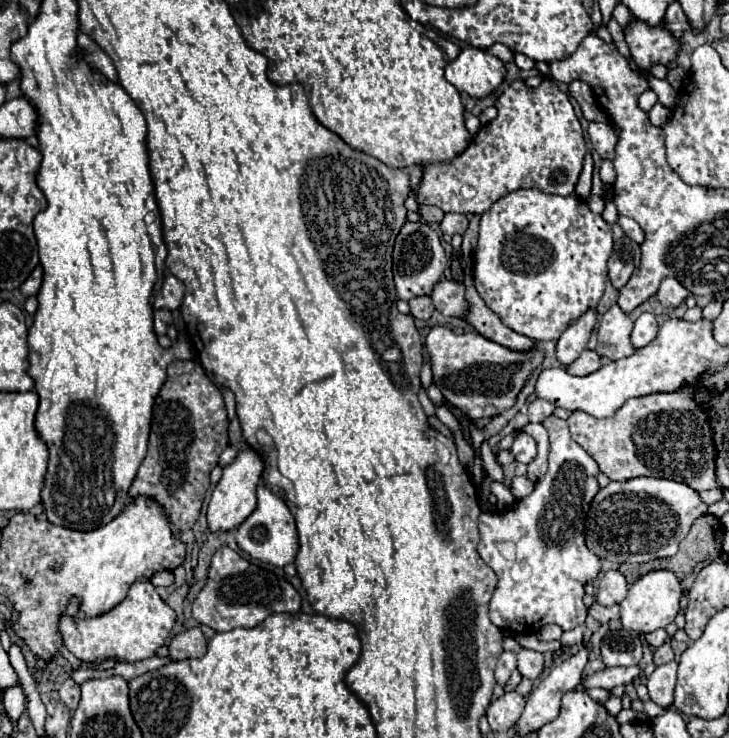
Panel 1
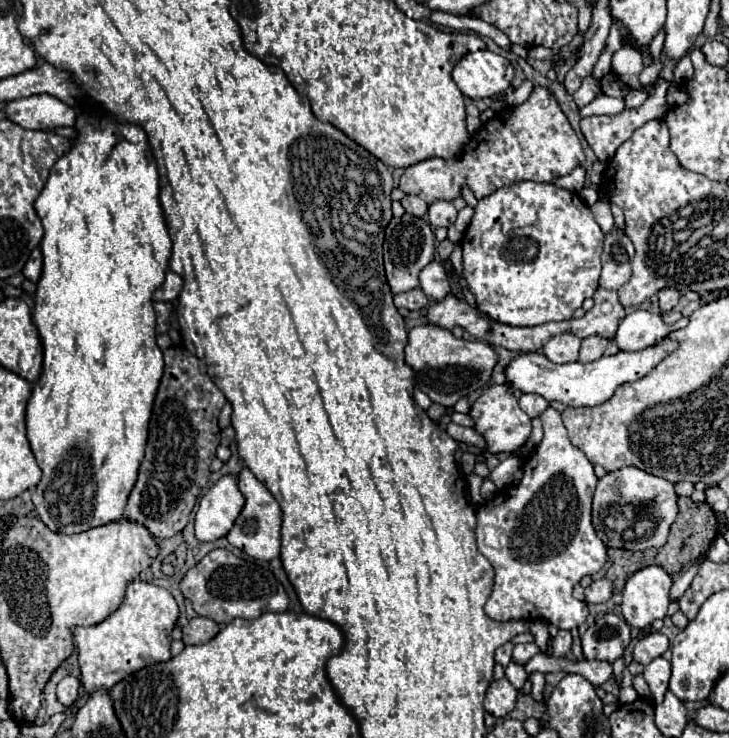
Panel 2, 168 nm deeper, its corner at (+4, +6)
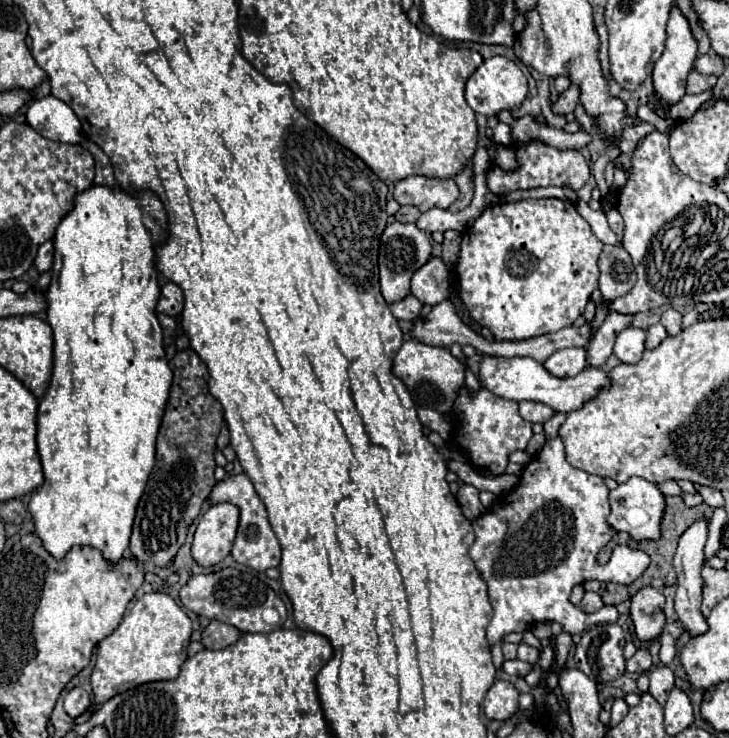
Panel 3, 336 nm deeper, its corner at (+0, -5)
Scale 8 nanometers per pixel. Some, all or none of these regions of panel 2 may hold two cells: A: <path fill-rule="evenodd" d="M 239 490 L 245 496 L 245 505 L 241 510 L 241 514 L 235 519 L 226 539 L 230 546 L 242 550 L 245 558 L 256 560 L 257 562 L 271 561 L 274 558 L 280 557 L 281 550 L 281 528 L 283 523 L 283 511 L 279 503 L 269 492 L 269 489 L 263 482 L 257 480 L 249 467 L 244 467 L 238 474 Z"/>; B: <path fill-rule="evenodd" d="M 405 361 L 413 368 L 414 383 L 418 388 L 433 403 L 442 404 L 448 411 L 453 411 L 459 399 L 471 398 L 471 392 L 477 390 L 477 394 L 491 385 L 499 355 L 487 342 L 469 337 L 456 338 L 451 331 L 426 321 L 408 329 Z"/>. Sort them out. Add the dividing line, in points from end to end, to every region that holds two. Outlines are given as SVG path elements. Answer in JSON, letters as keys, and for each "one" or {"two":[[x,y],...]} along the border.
{"A":"one","B":"one"}

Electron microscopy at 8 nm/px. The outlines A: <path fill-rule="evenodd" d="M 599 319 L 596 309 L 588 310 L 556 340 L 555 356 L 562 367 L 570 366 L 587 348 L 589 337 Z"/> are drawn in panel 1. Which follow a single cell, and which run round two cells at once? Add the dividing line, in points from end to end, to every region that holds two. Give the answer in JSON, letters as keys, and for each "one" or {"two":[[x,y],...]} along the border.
{"A":"one"}

